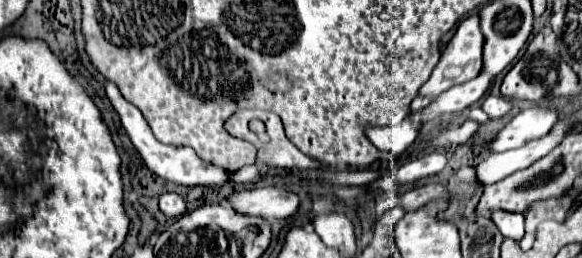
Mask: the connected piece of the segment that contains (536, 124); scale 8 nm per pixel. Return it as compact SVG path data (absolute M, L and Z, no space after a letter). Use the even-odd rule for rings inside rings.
M530 107L520 111L488 145L492 151L508 151L544 137L558 121L556 107Z

